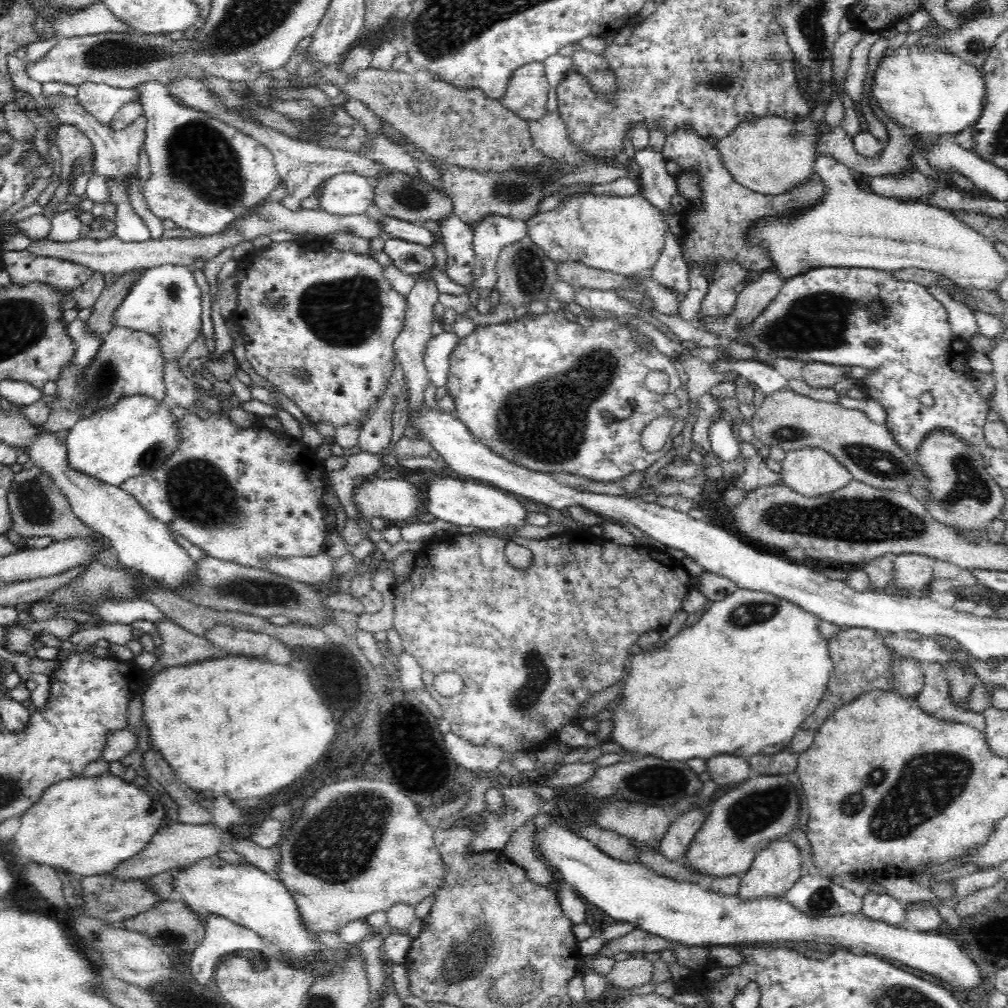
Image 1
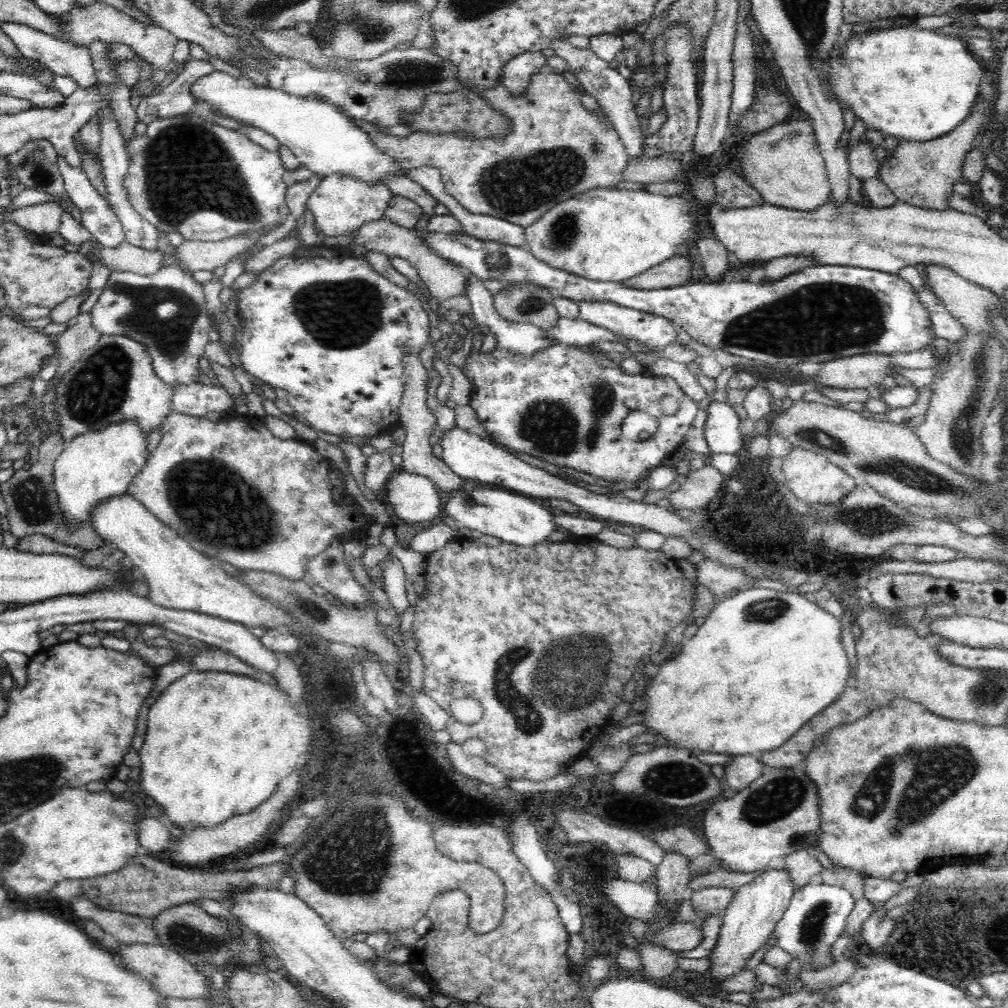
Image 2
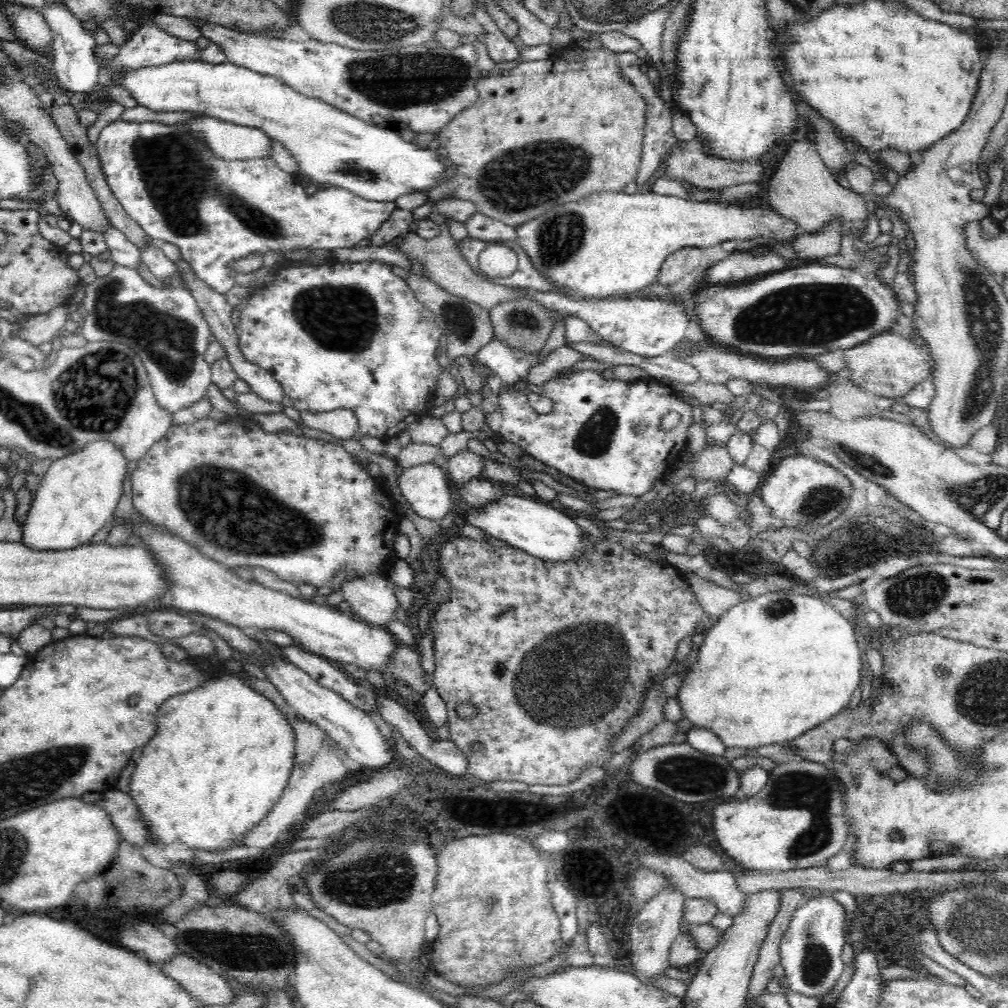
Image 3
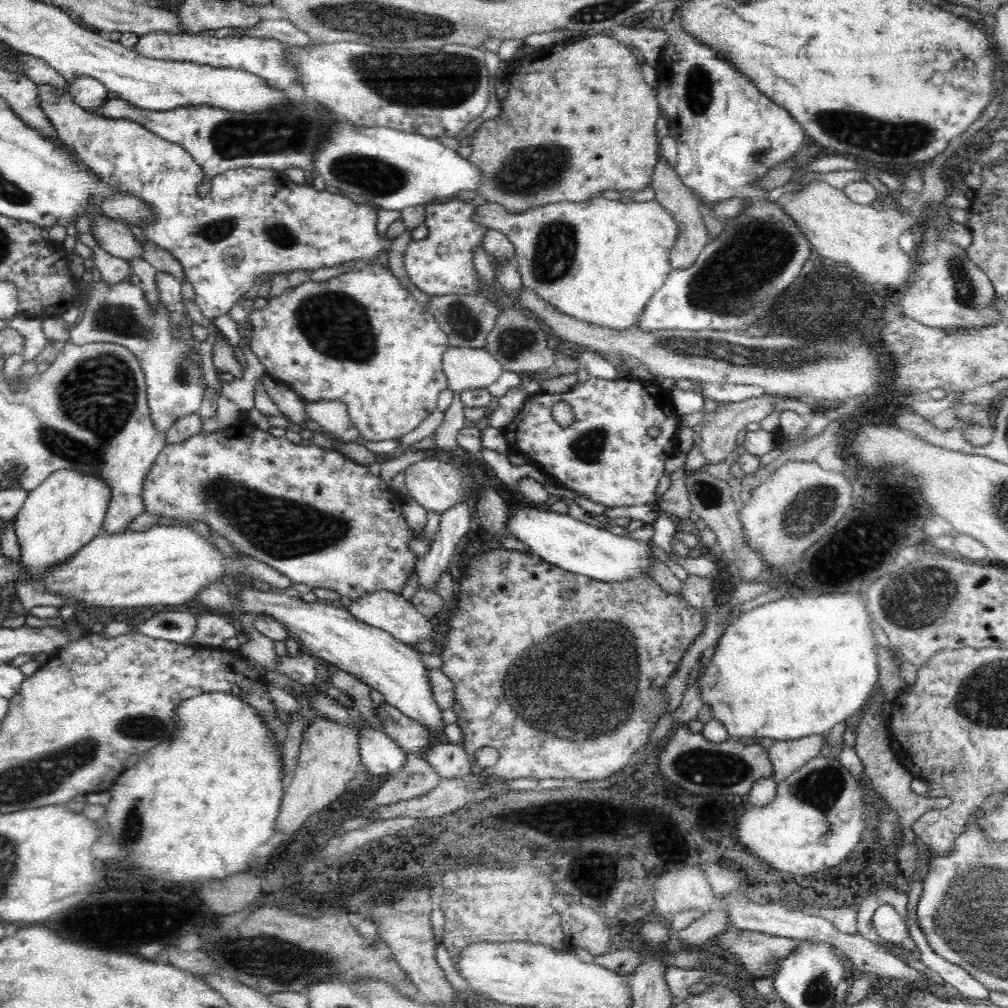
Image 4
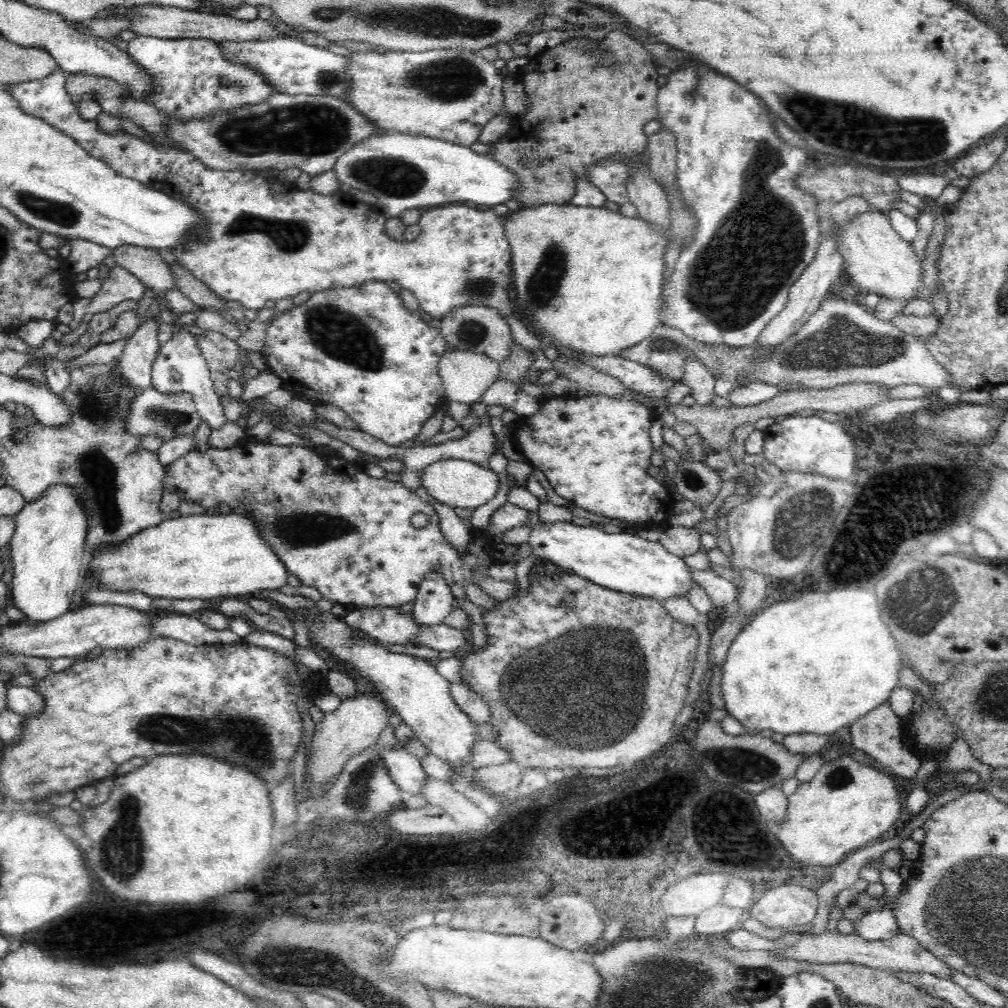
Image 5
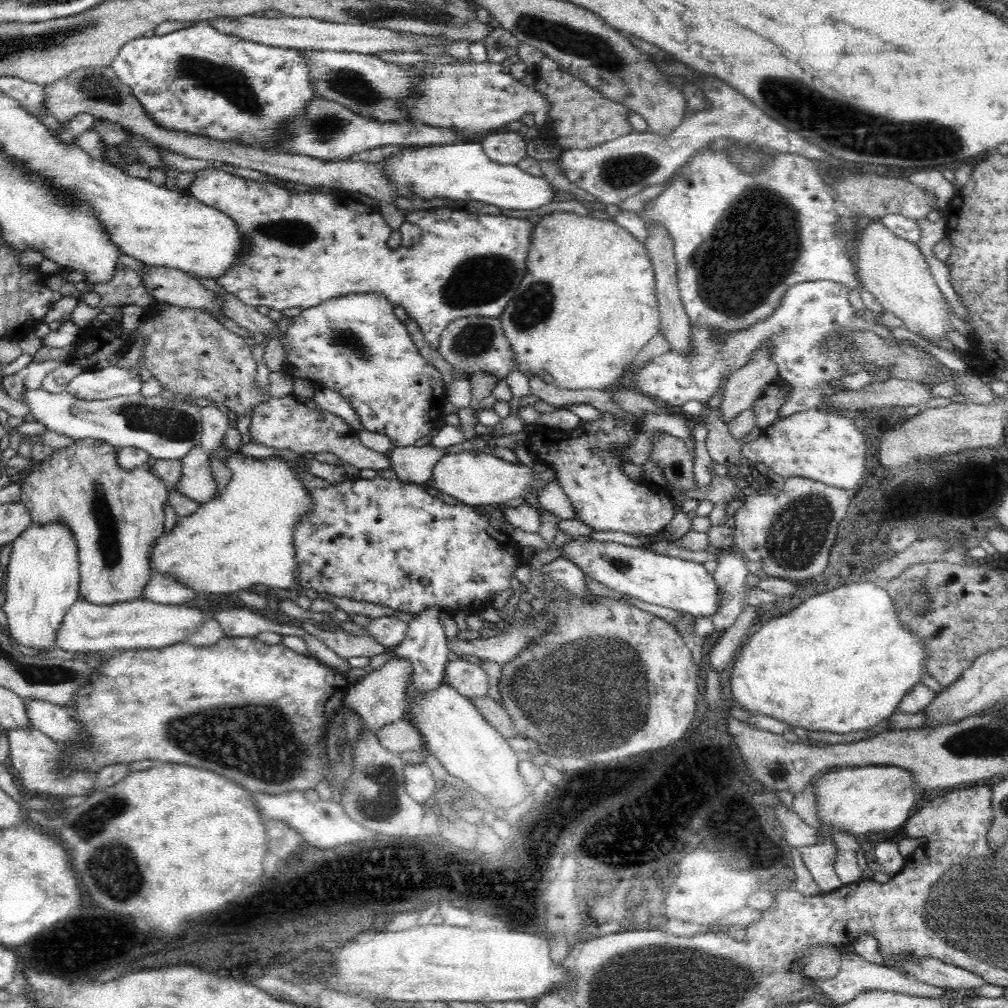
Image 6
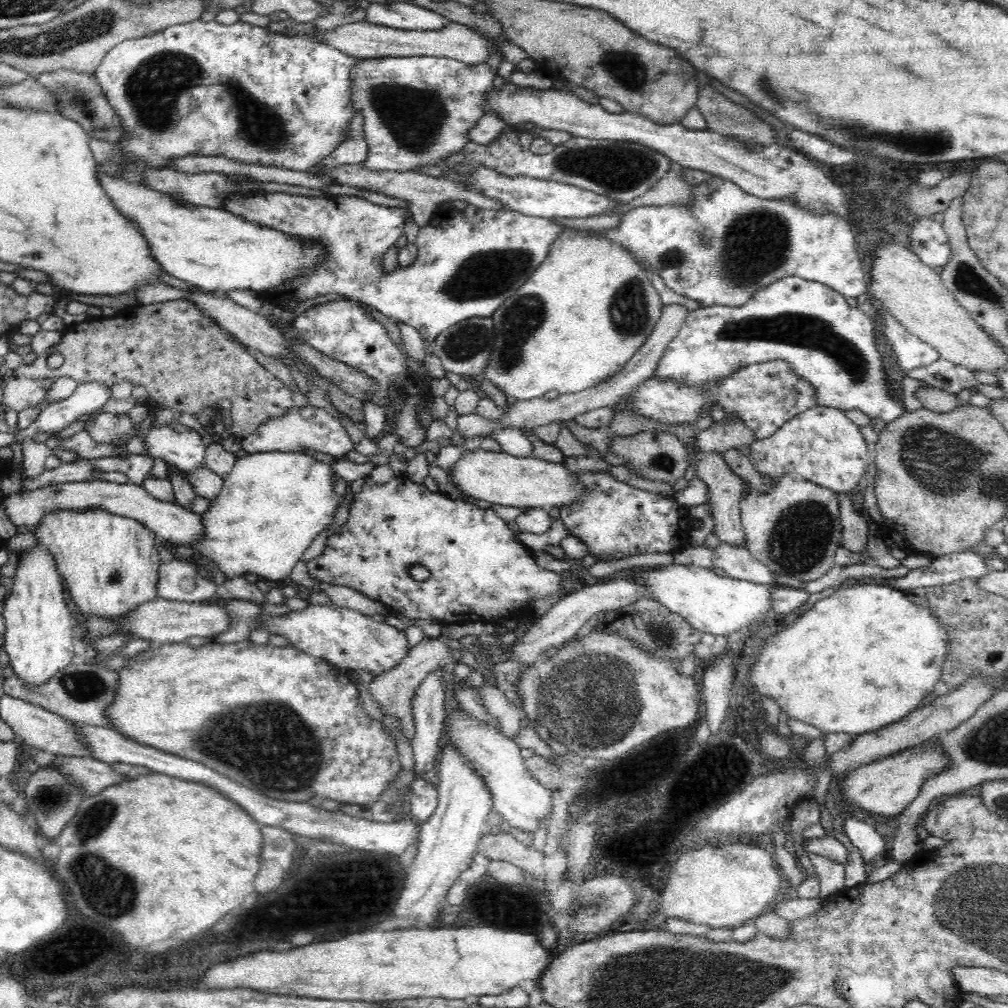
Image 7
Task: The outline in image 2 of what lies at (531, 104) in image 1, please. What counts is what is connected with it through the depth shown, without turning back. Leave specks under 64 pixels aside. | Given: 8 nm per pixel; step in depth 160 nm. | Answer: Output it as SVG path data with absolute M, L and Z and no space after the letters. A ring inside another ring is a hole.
M523 52L504 63L502 81L512 95L521 95L529 85L529 78L542 65L546 65L546 57L541 52Z

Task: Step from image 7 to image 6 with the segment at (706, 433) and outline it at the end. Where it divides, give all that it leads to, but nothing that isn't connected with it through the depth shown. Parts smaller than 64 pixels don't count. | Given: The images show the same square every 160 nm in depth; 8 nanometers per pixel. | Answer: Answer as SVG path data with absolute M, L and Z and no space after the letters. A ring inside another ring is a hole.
M765 345L751 357L748 365L728 379L724 398L719 406L724 423L750 410L752 403L762 394L762 390L778 376L778 365Z

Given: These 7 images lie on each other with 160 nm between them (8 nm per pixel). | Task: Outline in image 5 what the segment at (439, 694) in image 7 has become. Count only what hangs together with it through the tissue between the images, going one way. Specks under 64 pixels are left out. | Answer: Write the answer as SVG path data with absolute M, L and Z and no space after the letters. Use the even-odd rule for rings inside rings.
M434 570L420 582L411 613L420 626L440 626L450 614L452 602L454 597L450 585Z

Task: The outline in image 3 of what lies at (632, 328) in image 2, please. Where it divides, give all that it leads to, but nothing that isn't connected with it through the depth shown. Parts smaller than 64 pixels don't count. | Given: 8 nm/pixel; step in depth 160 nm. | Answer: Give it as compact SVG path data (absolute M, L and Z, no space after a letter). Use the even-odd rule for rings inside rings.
M521 288L529 299L534 300L546 309L552 309L558 313L558 322L554 323L554 328L548 336L546 345L541 350L541 358L539 364L544 362L547 357L562 346L566 345L565 340L565 323L560 318L566 315L575 315L586 321L594 332L597 332L603 340L609 340L612 344L622 347L633 354L654 358L662 356L673 350L680 340L684 340L684 333L690 317L684 309L684 305L672 301L672 299L664 299L664 297L634 297L633 299L614 299L614 300L598 300L596 302L576 302L562 296L559 292L538 292L532 288Z

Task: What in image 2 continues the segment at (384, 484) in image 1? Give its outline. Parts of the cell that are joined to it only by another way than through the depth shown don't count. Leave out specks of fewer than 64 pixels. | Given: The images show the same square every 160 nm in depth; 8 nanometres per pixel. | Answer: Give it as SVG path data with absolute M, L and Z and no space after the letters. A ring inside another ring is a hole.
M402 471L387 486L387 507L392 516L421 523L439 519L443 514L438 490L430 477Z

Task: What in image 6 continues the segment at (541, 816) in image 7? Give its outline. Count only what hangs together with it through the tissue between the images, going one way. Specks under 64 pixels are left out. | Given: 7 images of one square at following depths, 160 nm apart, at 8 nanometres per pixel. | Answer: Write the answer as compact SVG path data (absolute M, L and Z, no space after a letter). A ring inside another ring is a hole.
M444 682L436 690L424 694L418 694L411 685L407 691L407 704L409 708L407 718L420 731L424 744L429 748L428 751L444 765L448 774L459 778L479 799L480 796L486 796L494 806L502 806L504 810L508 810L528 796L528 785L518 772L519 760L516 751L502 733L488 723L488 719L476 709L472 700L462 696L455 688Z

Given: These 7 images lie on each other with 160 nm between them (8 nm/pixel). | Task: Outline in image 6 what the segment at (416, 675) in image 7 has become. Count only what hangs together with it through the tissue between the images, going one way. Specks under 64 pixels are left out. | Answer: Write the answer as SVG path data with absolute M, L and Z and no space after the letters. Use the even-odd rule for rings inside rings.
M391 657L380 669L368 673L358 684L351 684L342 700L342 707L354 709L362 727L368 727L374 733L386 723L407 718L409 708L407 691L412 685L412 665L406 658Z

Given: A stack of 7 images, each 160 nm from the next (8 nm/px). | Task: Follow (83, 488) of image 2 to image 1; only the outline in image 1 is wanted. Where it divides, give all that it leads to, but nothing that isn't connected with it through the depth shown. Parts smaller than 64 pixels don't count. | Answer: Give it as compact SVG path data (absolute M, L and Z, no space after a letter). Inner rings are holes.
M144 396L123 397L116 404L108 407L90 417L83 417L68 430L64 441L67 446L69 467L93 476L98 481L121 487L129 480L128 478L148 475L154 469L164 466L167 458L179 445L180 427L178 427L178 419L171 414L172 407Z

